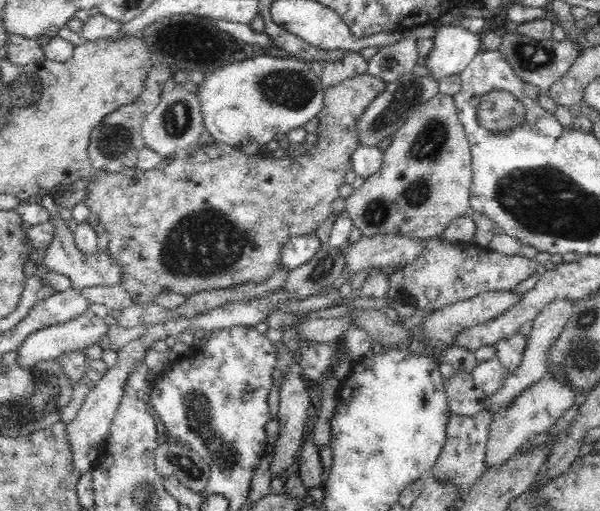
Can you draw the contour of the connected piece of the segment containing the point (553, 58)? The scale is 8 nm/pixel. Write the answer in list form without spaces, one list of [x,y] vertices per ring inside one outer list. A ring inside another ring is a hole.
[[[507,30],[501,38],[498,50],[504,54],[505,60],[510,63],[514,73],[525,83],[539,86],[543,92],[548,92],[551,85],[555,84],[568,71],[572,62],[580,55],[579,43],[569,37],[563,41],[535,40],[516,31],[509,32]]]

